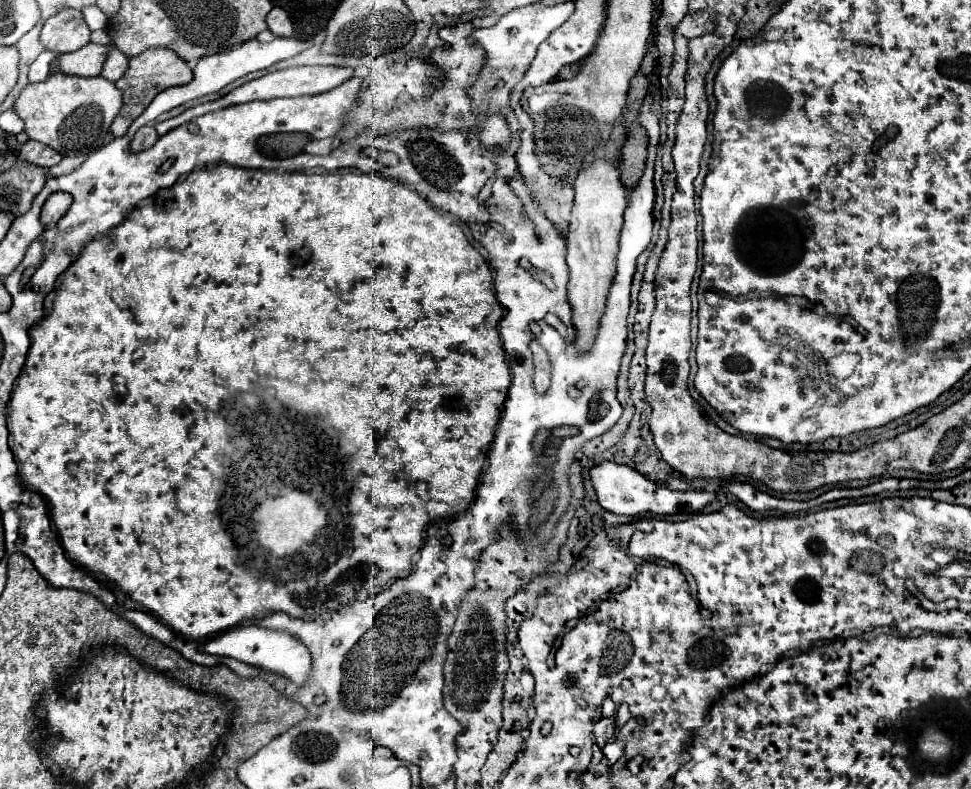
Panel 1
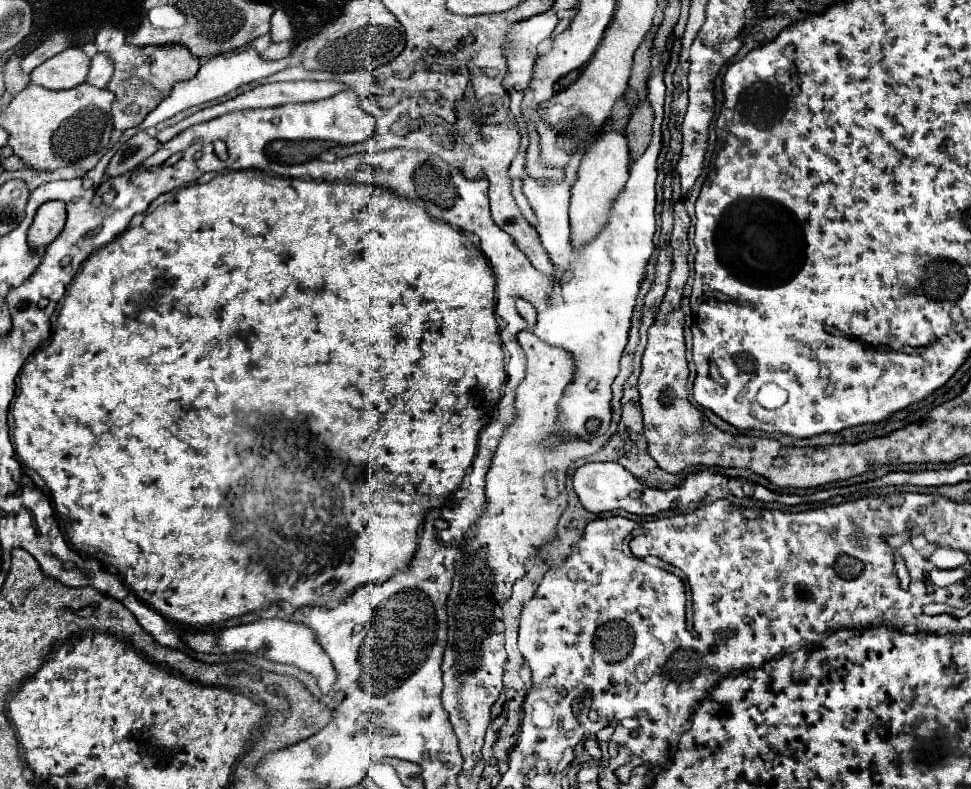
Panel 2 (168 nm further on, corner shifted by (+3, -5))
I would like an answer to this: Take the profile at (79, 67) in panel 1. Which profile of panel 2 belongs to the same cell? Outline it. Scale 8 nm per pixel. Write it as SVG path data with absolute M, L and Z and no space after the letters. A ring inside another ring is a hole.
M68 47L38 65L30 73L30 81L52 91L70 89L86 81L88 65L90 59L82 53L80 47Z

